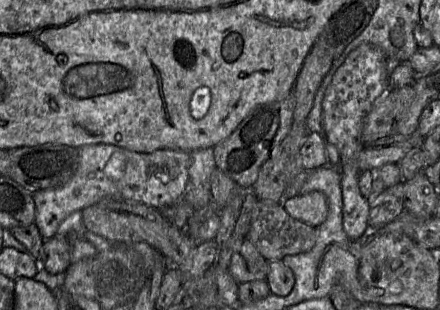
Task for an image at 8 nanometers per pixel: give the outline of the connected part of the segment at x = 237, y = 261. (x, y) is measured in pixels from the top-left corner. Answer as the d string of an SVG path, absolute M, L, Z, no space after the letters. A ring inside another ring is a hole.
M245 238L241 247L232 255L229 272L238 284L267 279L269 261L253 243Z

